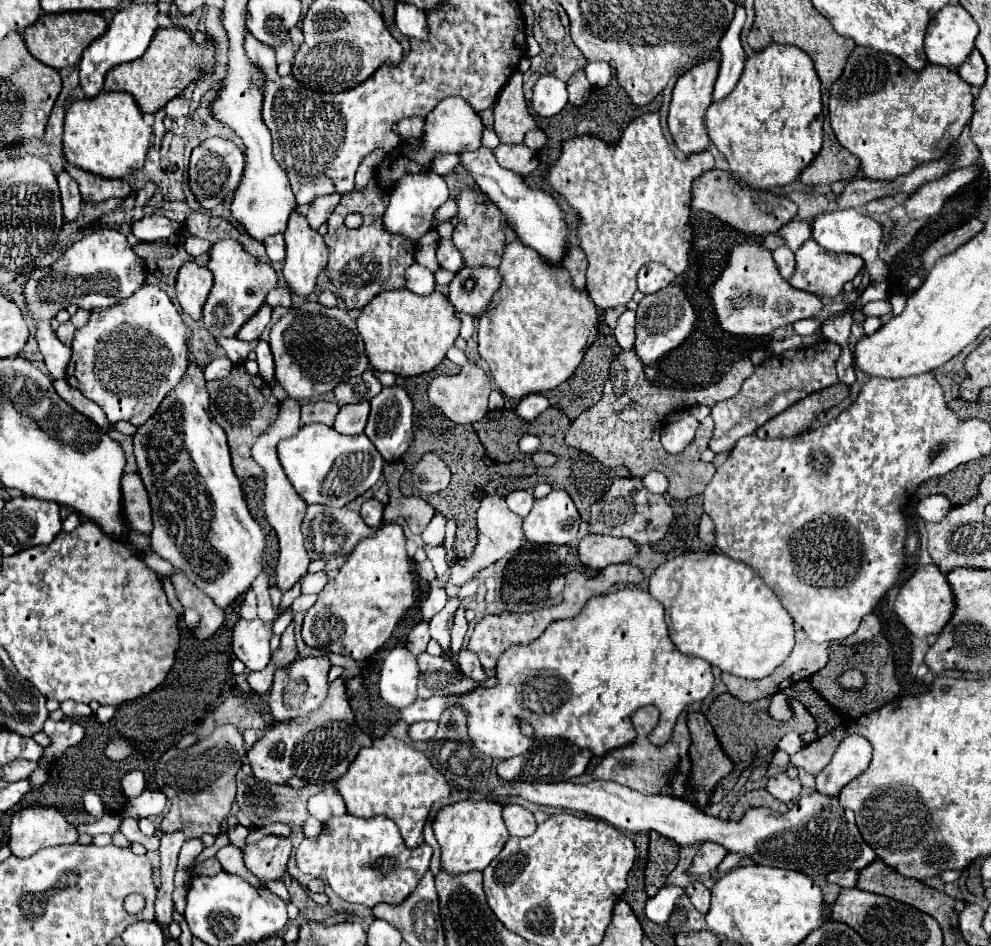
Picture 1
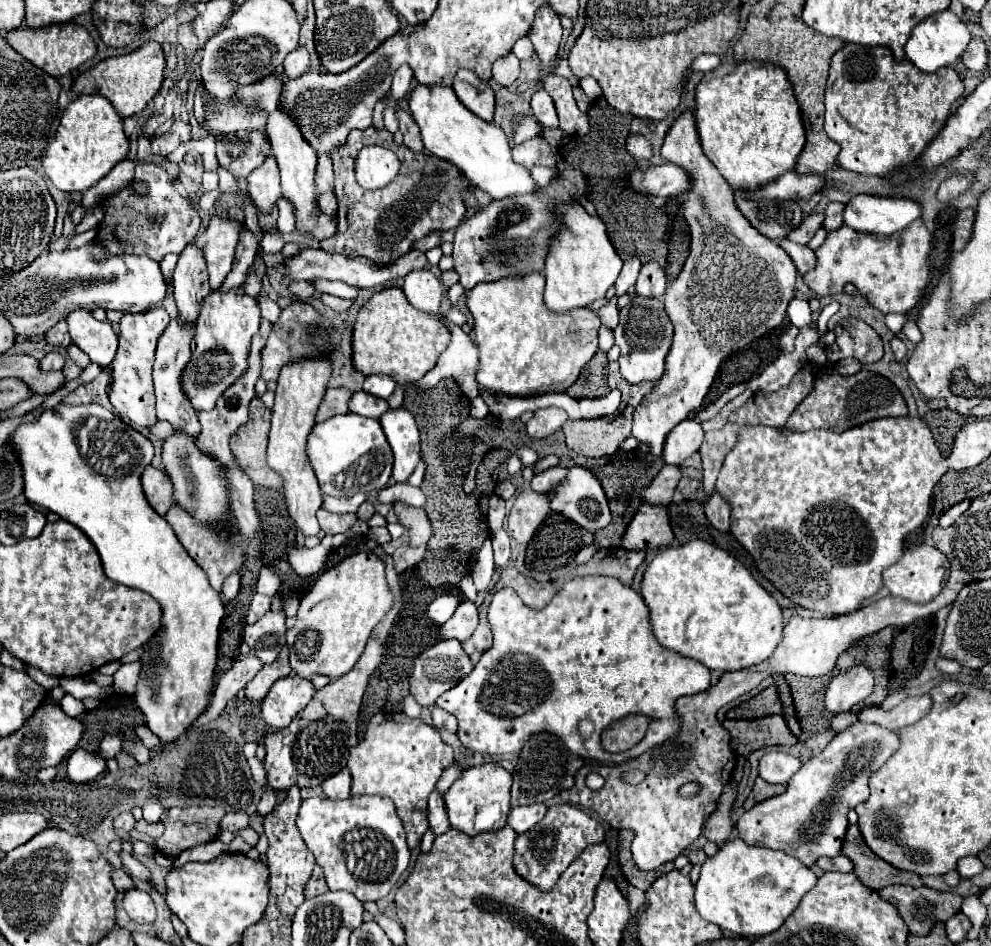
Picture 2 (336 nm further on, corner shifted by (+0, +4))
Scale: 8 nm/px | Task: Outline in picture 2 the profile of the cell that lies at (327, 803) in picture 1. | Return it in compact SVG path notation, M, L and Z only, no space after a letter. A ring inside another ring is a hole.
M344 768L336 776L330 776L328 780L324 780L322 788L330 800L344 800L350 796L350 784L352 784L350 770Z

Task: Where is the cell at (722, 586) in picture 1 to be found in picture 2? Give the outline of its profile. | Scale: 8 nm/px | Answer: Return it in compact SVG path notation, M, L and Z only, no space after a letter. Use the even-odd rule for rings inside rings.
M692 540L684 546L658 552L644 572L640 594L650 610L650 628L654 638L662 646L686 658L698 660L700 664L706 664L714 670L728 672L760 664L774 652L776 644L780 644L782 640L784 624L782 608L778 606L778 602L754 580L750 570L744 568L734 556L702 540Z

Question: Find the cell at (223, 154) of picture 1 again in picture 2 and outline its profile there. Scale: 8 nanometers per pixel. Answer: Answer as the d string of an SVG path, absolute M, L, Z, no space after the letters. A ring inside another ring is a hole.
M242 130L224 136L216 144L218 162L234 174L234 178L246 178L270 156L268 136L256 130Z

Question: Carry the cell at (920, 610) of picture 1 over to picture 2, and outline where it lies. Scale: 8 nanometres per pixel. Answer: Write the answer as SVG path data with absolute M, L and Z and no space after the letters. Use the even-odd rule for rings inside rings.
M918 544L918 546L906 548L902 558L884 570L884 586L894 596L902 596L910 602L922 604L922 602L930 602L944 588L948 580L948 572L950 572L948 558L938 548L928 544Z

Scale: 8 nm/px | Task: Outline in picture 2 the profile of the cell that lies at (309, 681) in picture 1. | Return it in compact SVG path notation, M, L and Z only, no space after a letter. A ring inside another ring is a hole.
M294 674L280 678L262 700L262 718L272 728L286 728L292 718L312 700L314 684Z

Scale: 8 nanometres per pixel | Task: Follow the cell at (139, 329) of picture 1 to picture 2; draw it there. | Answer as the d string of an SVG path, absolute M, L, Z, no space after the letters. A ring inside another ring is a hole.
M154 308L142 314L124 314L120 320L120 346L114 362L110 364L110 374L114 376L114 384L110 388L112 406L130 418L138 426L156 424L156 396L152 384L152 366L154 366L154 350L158 344L158 336L168 326L168 312L164 308Z

